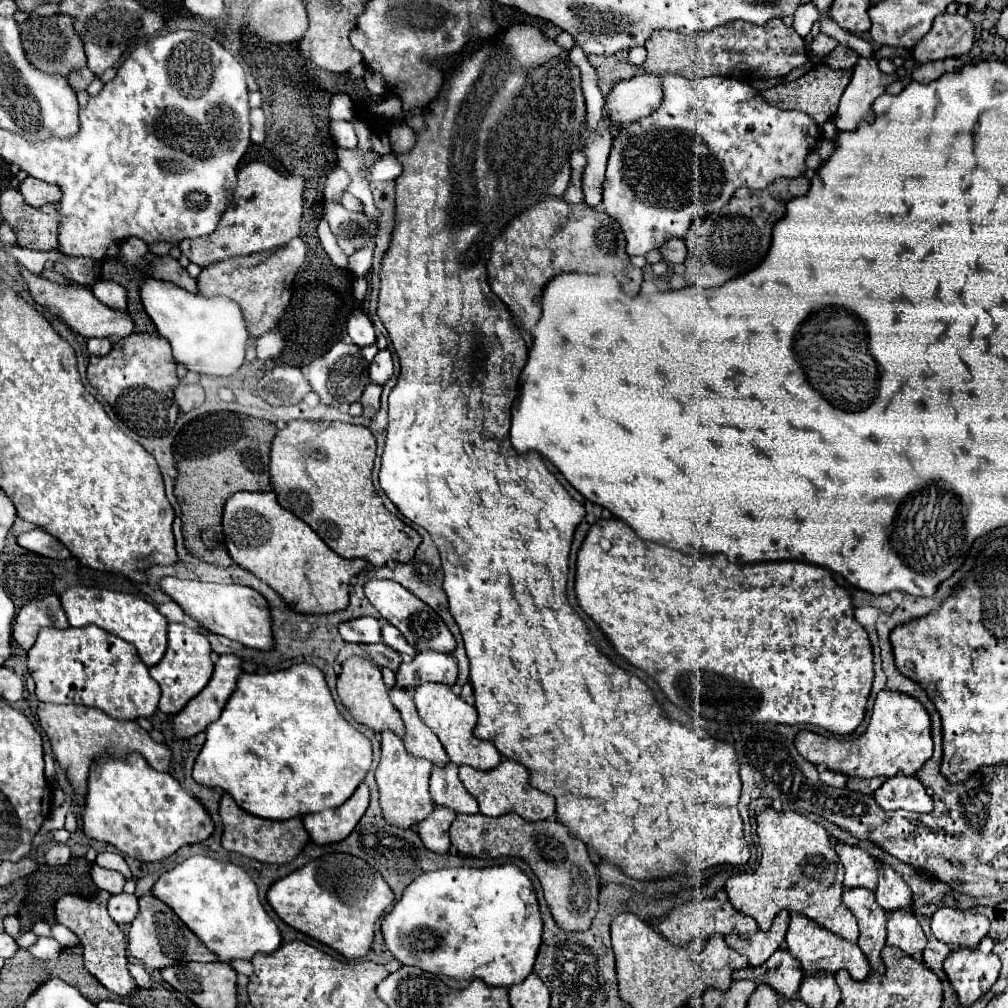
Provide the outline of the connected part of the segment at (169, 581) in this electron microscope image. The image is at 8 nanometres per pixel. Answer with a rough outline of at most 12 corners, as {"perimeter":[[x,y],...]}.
{"perimeter":[[164,577],[210,633],[270,651],[266,599],[244,585]]}

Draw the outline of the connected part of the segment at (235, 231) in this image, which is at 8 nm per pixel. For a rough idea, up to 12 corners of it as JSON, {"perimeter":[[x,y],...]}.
{"perimeter":[[238,173],[216,231],[182,241],[198,267],[300,235],[302,177]]}

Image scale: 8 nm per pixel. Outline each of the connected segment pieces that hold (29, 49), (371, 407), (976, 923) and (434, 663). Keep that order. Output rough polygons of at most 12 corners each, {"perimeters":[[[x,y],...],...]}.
{"perimeters":[[[72,17],[20,25],[32,65],[68,75],[86,65]],[[368,385],[360,397],[364,417],[380,409],[380,385]],[[940,907],[932,915],[938,941],[978,947],[988,917],[972,909]],[[418,651],[402,663],[396,683],[404,689],[422,681],[454,685],[452,653]]]}

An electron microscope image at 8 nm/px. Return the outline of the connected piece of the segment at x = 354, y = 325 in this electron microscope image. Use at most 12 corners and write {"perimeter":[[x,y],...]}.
{"perimeter":[[362,311],[348,317],[354,345],[376,343],[372,321]]}

